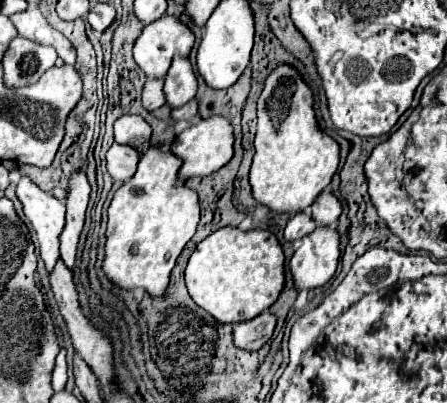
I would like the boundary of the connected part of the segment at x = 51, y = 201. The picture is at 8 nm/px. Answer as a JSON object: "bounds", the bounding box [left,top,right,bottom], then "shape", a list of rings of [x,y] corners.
{"bounds":[16,176,66,272],"shape":[[[26,176],[20,178],[16,194],[24,206],[24,214],[30,218],[38,234],[40,256],[46,270],[52,272],[60,260],[60,234],[66,224],[66,208],[50,192],[34,186],[34,182],[30,182]]]}

